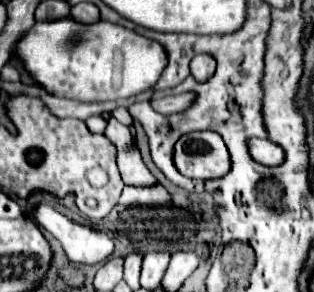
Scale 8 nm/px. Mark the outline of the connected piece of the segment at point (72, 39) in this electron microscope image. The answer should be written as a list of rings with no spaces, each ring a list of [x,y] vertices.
[[[70,16],[56,22],[36,22],[36,28],[32,28],[32,34],[28,34],[28,38],[24,38],[20,46],[16,46],[16,56],[22,58],[26,70],[44,90],[56,96],[82,100],[82,102],[136,96],[156,84],[156,78],[160,78],[166,62],[162,46],[158,42],[152,42],[150,38],[144,38],[128,28],[122,28],[110,22],[96,22],[90,26],[78,24]]]

